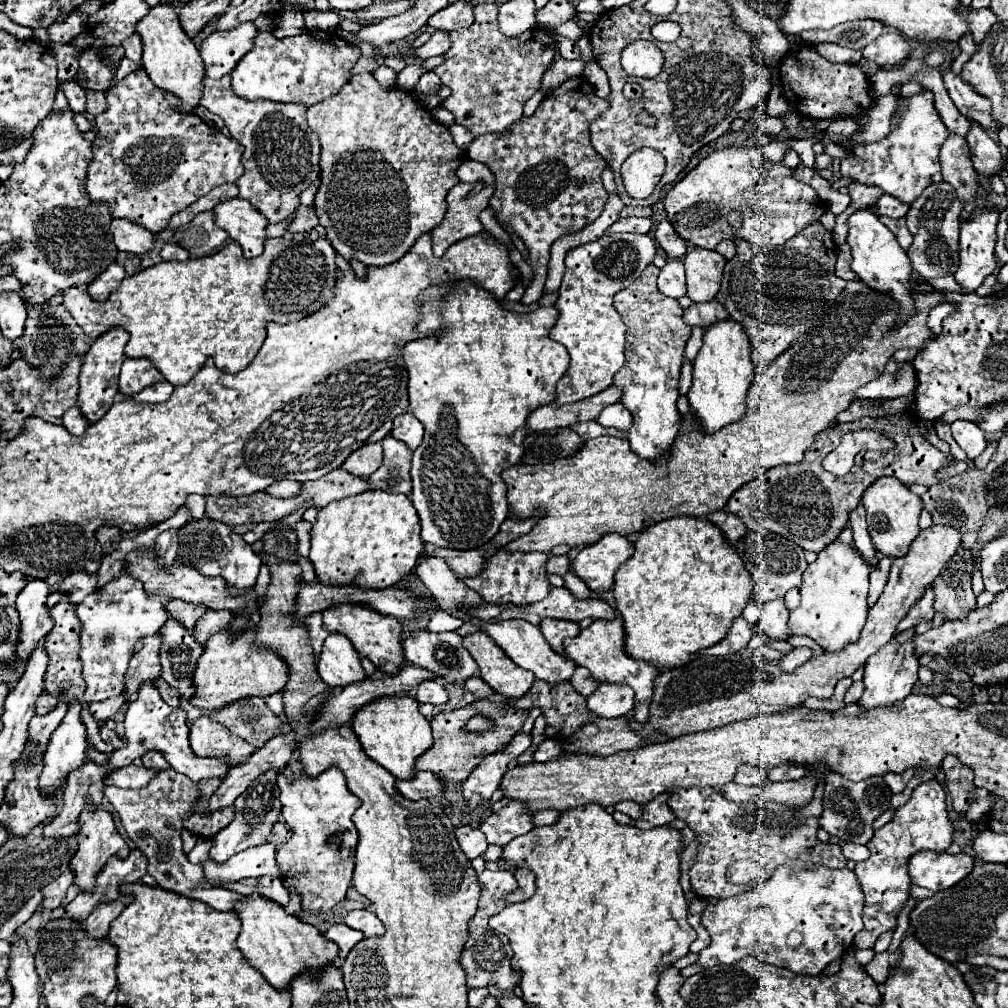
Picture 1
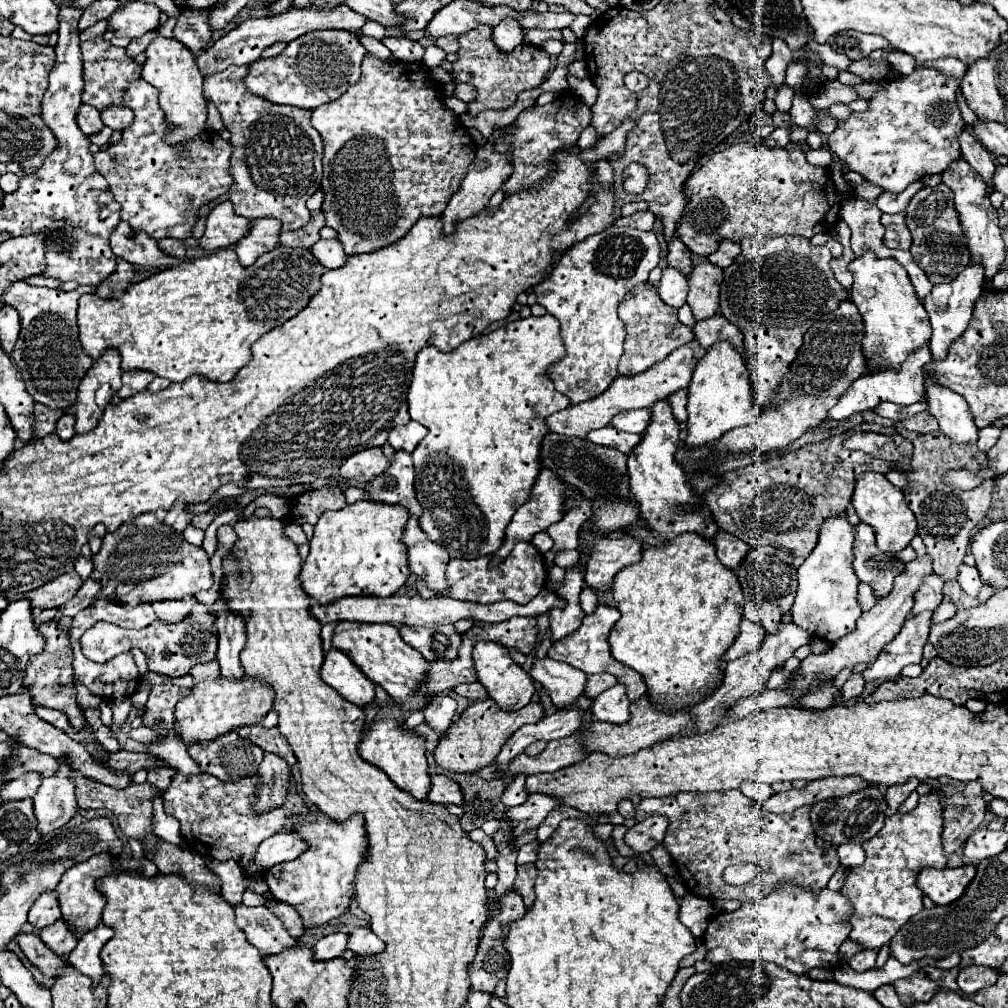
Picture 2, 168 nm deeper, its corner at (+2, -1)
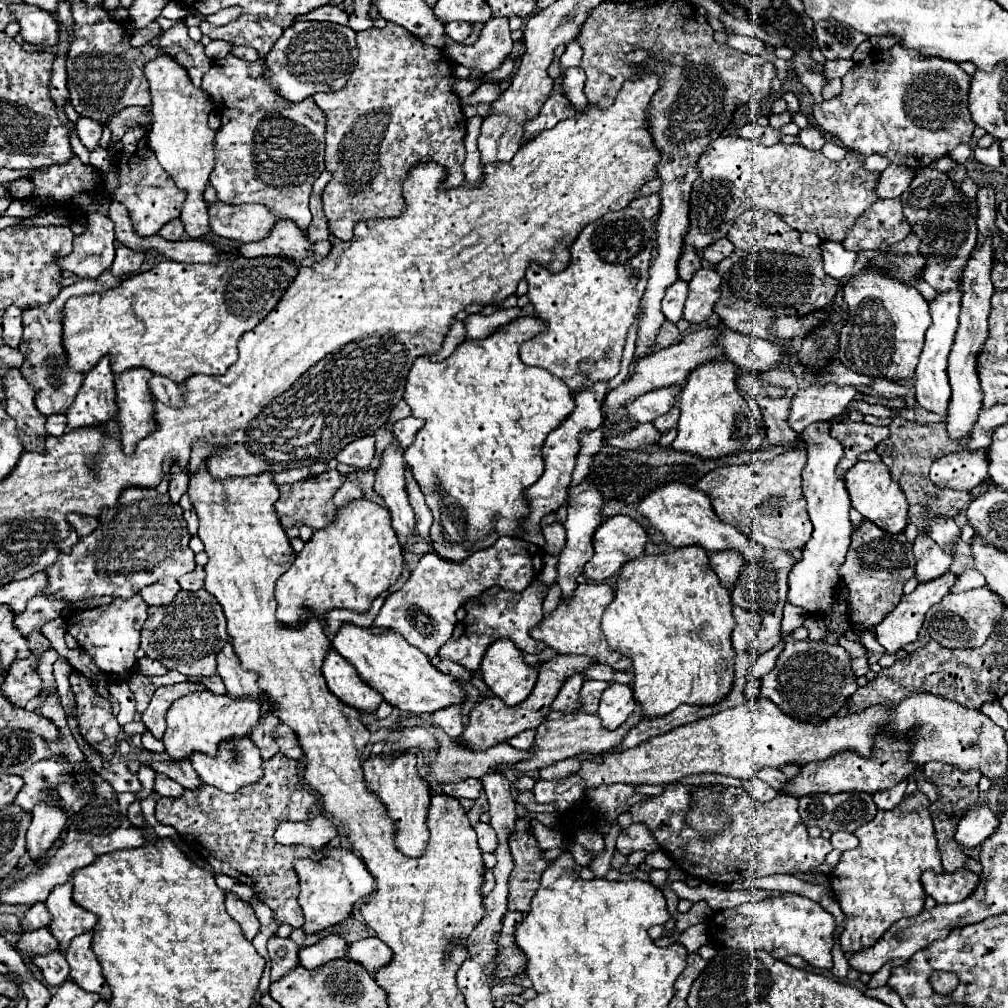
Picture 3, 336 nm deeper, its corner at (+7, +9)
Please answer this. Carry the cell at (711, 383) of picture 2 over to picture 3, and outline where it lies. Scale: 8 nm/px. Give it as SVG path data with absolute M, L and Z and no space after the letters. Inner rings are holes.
M728 360L708 362L696 368L680 392L678 436L672 442L676 452L694 454L700 458L730 456L740 450L758 452L766 440L766 428L756 404L748 404L736 384L736 366ZM734 434L734 438L732 438Z

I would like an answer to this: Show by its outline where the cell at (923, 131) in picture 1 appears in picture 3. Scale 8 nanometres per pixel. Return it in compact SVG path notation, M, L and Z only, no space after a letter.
M894 44L888 50L872 48L870 56L854 64L842 78L842 92L832 100L814 104L812 116L824 132L840 138L850 152L862 158L880 154L892 164L920 170L930 166L936 158L952 152L958 144L970 142L974 122L966 104L966 88L970 88L970 76L956 62L922 56L920 52L902 48L902 44Z

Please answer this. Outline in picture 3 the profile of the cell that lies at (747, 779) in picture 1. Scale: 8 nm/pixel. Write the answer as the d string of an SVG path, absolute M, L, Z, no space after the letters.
M742 780L742 784L744 784L744 788L752 794L752 798L754 800L758 800L758 802L770 802L778 792L774 790L774 788L770 788L766 782L762 782L762 780Z

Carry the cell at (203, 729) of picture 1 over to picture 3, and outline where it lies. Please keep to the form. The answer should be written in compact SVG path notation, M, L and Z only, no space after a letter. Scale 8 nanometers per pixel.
M246 738L246 752L228 750L220 752L216 758L196 752L190 762L204 784L224 792L236 792L238 788L250 786L264 774L260 750L252 744L250 738Z

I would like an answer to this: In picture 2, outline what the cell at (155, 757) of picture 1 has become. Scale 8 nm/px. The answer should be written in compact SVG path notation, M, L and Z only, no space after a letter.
M167 766L151 768L147 782L155 784L155 786L161 788L161 790L167 790L167 786L169 786L169 782L171 782L171 778L173 778L175 774L177 774L177 770L171 770L171 768L167 768Z

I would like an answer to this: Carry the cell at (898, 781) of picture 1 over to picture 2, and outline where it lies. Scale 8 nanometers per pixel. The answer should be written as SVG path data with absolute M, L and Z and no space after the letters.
M911 780L911 782L907 782L907 784L903 784L903 786L887 786L887 790L885 790L885 800L887 800L887 804L891 806L891 808L897 808L897 806L901 806L905 800L907 800L907 796L917 788L917 780Z

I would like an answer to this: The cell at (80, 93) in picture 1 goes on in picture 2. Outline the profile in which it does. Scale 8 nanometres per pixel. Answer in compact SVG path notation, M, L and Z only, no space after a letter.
M87 104L79 106L77 124L87 136L91 136L91 134L95 134L95 132L99 132L103 128L103 122L99 118L99 110L95 110L93 106L87 106Z

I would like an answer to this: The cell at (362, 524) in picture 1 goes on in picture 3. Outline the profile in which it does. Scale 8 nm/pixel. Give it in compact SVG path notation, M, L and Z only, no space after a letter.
M354 500L340 508L334 522L322 530L316 530L312 540L304 544L304 550L296 556L294 564L276 582L276 620L282 626L300 626L310 616L324 618L334 608L348 608L354 612L368 612L374 598L388 590L402 572L402 548L390 526L390 512L370 500Z

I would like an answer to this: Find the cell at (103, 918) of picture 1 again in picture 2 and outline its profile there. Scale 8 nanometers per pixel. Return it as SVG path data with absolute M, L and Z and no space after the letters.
M101 922L99 926L95 926L95 930L87 930L87 934L79 938L75 950L67 956L71 966L93 978L93 984L99 982L99 978L103 976L103 962L99 958L99 952L105 946L105 942L113 936L113 932L115 930L111 926L105 926Z

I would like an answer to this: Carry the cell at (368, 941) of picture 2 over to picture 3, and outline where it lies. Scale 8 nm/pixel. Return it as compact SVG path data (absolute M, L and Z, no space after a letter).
M376 936L354 942L348 948L348 952L350 952L348 958L356 964L362 964L368 972L376 972L378 968L384 968L392 960L390 948Z

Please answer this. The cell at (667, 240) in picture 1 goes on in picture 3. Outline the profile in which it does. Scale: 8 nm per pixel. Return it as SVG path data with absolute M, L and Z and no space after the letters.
M686 246L684 252L682 252L682 258L680 258L680 262L678 262L678 274L680 274L680 278L682 278L684 282L690 282L692 276L694 276L694 272L696 272L700 266L702 266L700 256L698 256L692 248Z

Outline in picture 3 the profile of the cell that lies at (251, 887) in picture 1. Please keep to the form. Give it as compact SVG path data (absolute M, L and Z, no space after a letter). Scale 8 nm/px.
M132 802L128 806L128 820L136 826L136 828L142 828L142 808L140 808L140 802Z

